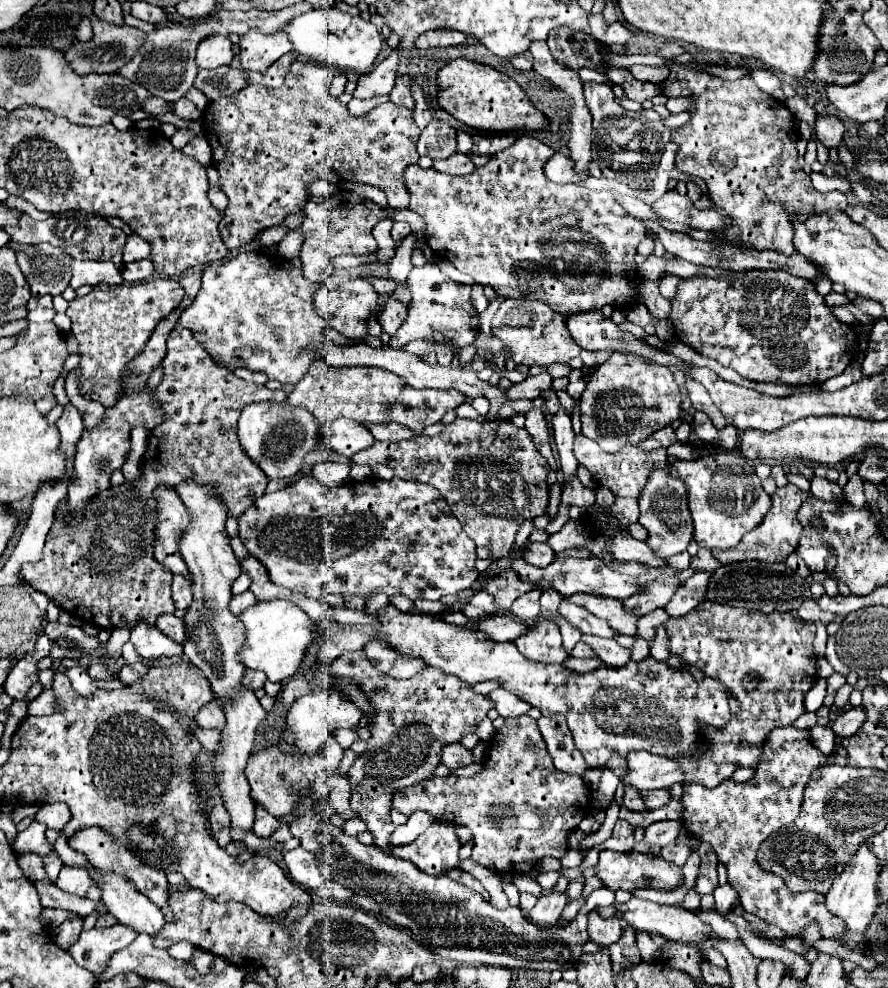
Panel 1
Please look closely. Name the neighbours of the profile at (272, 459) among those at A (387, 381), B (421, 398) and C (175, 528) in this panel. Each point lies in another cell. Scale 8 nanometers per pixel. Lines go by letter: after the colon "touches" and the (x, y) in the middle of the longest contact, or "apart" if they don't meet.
A: touches (307, 410)
B: apart
C: apart

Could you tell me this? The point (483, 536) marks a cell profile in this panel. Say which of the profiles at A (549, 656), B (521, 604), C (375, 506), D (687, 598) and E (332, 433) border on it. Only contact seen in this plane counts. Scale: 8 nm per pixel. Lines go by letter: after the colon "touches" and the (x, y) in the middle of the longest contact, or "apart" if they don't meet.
A: apart
B: apart
C: touches (447, 504)
D: apart
E: touches (364, 448)

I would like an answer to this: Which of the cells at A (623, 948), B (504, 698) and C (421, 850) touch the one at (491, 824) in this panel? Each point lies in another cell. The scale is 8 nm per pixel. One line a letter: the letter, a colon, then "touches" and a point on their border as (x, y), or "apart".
A: apart
B: touches (514, 716)
C: touches (445, 821)

